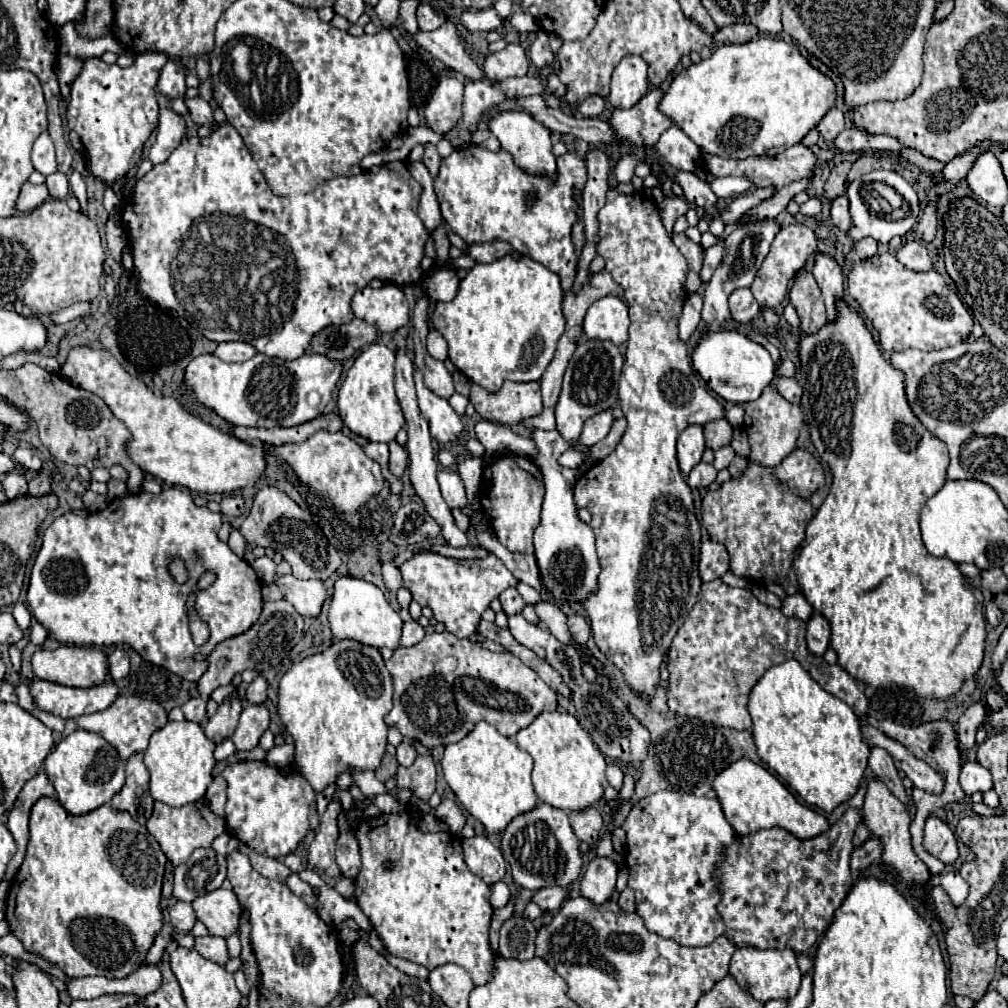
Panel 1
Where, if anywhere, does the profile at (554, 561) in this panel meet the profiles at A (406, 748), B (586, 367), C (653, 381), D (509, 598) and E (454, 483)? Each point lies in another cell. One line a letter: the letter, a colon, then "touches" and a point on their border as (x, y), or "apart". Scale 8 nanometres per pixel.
A: apart
B: touches (562, 436)
C: touches (597, 562)
D: apart
E: apart

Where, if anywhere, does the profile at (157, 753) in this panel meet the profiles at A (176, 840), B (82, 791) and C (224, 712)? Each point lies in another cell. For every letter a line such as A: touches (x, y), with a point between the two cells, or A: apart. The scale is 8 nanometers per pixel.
A: touches (175, 806)
B: apart
C: touches (206, 735)

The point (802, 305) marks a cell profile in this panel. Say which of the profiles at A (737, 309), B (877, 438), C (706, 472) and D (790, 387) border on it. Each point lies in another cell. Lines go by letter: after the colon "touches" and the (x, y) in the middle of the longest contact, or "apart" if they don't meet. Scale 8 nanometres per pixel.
A: apart
B: touches (816, 331)
C: apart
D: apart

